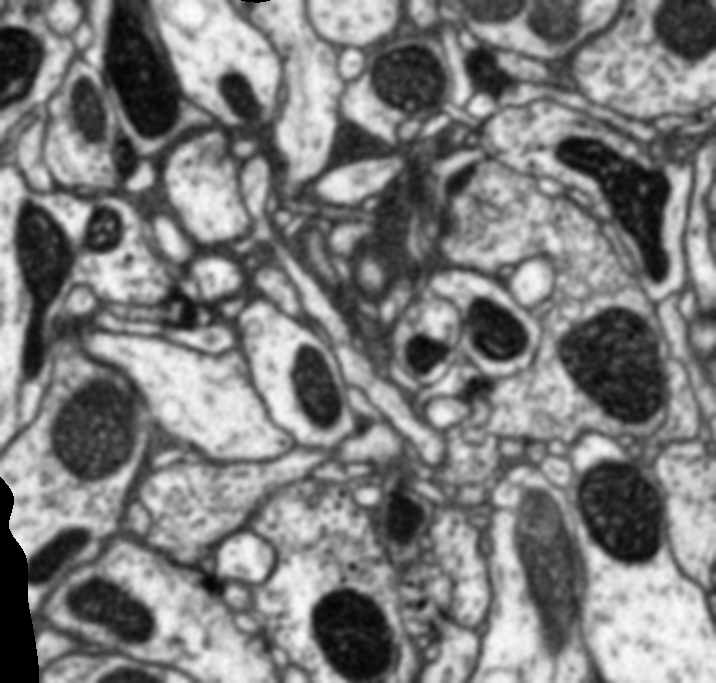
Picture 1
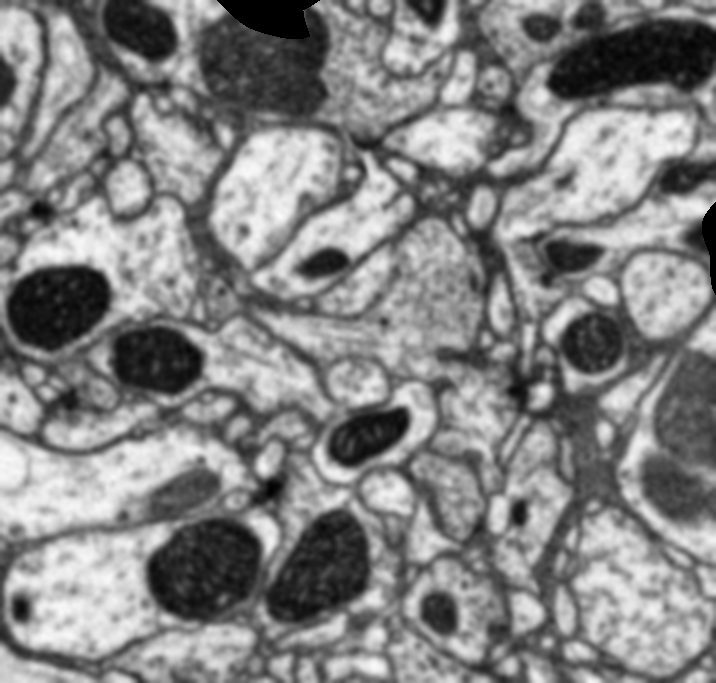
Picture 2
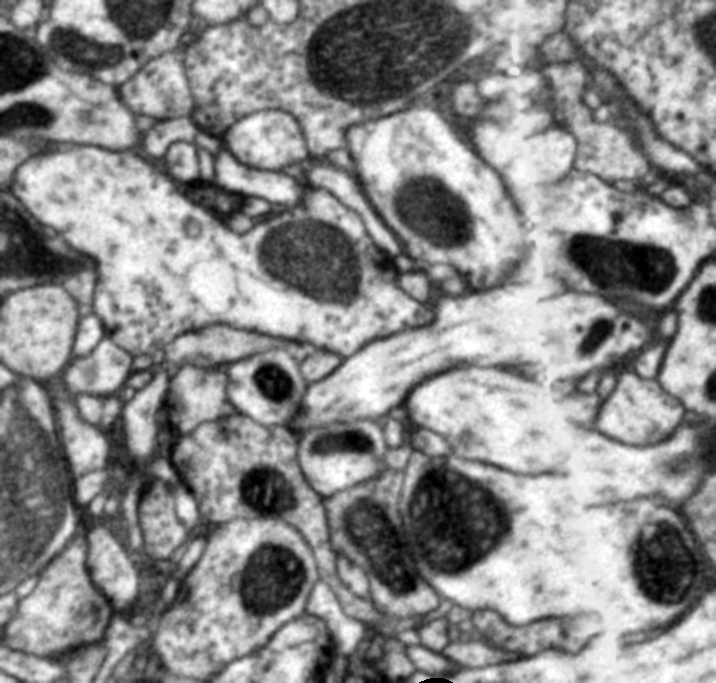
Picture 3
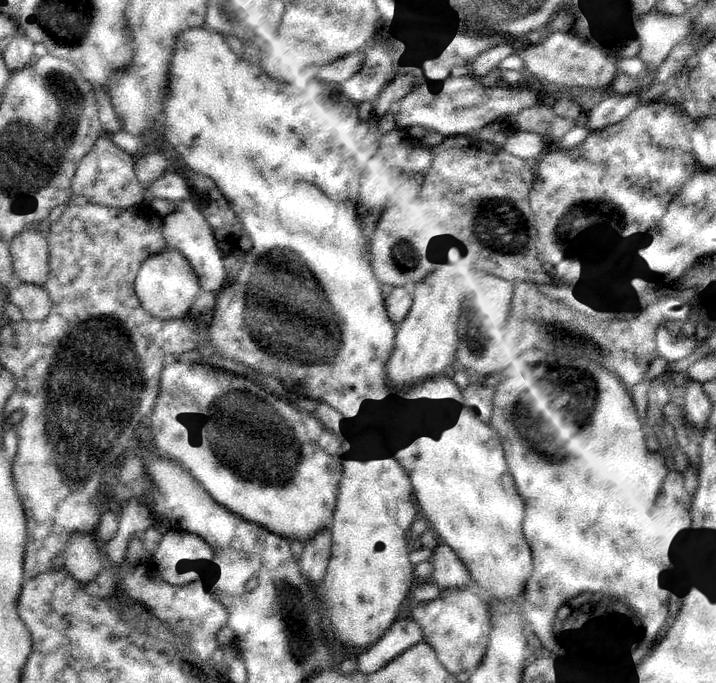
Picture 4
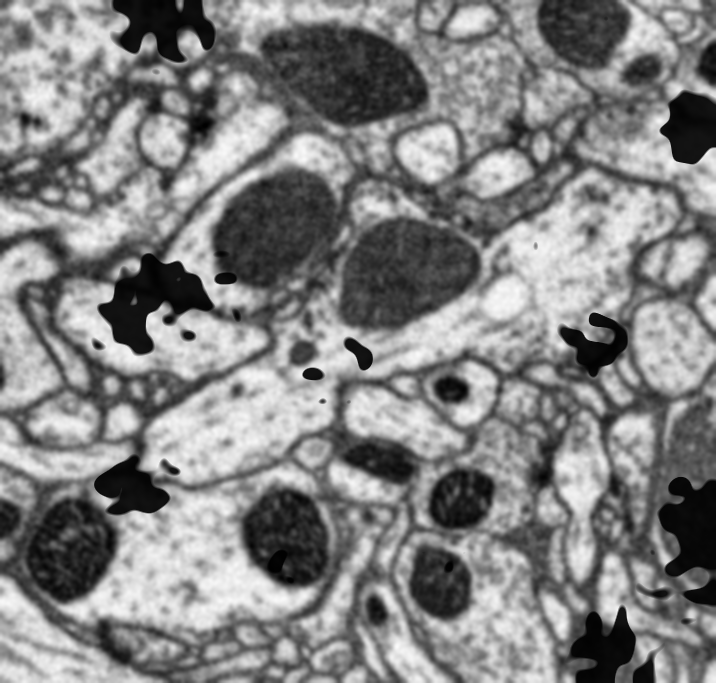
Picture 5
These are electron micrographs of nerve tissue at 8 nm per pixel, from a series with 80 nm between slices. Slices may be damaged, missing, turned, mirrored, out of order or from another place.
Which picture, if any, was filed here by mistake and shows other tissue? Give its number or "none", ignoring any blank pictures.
none

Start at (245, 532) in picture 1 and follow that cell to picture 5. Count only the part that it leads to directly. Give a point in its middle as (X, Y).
(166, 141)

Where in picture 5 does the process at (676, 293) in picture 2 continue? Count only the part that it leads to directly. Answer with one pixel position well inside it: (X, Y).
(675, 354)

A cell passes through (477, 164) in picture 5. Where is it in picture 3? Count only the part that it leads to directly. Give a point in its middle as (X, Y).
(273, 187)

